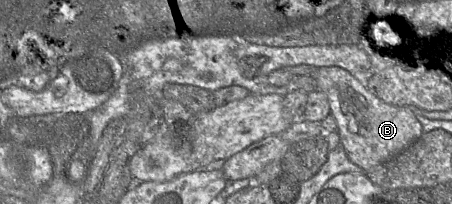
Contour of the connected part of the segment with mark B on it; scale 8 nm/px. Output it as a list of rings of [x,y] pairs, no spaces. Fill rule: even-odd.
[[[338,66],[315,67],[316,88],[328,98],[330,113],[335,118],[349,160],[370,171],[393,159],[423,135],[423,127],[407,106],[385,103],[363,86],[349,71]]]

